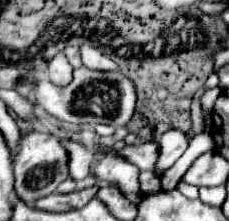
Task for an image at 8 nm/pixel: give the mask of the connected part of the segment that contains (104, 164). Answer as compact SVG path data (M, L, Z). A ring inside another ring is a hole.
M105 155L97 167L95 167L95 177L109 181L121 189L121 193L133 201L141 201L141 189L139 189L139 167L129 163L121 155Z

